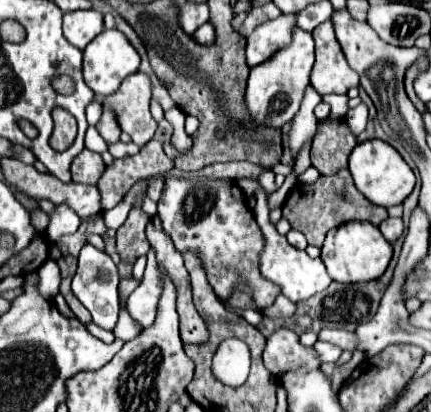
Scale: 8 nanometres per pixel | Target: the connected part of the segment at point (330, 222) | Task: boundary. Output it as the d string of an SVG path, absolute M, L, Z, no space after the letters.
M341 169L335 175L319 177L315 185L303 185L295 183L295 187L289 191L285 203L283 203L283 217L291 223L293 229L301 231L309 245L321 247L325 233L329 229L335 229L347 221L369 221L373 225L379 225L383 219L387 219L385 207L377 207L371 201L361 195L353 183L353 177L349 169Z

